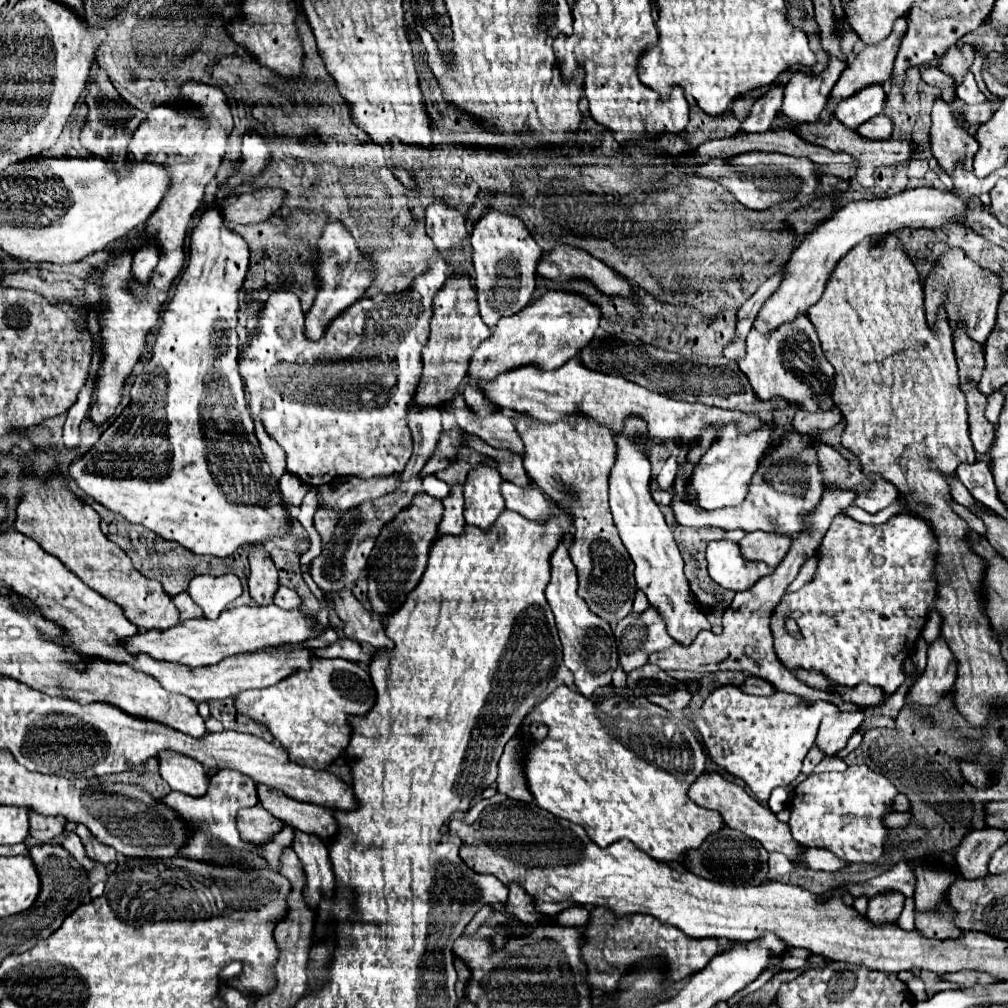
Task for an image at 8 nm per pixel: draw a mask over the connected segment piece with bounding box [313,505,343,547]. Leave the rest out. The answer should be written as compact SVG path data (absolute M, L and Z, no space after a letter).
M325 505L317 507L315 515L313 515L313 527L317 529L317 533L321 535L321 541L323 541L323 547L331 541L333 537L333 531L335 531L335 525L341 521L343 513L341 511L333 511L333 509L325 509Z

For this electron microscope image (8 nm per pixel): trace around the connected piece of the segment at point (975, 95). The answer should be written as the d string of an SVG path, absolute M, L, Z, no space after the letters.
M967 73L965 81L957 87L957 97L967 105L975 105L975 103L985 103L987 101L987 95L977 87L977 83L973 79L973 73Z

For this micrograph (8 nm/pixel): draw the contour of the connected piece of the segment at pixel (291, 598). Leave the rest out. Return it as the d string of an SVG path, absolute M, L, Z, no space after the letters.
M279 587L273 597L273 603L281 609L297 609L301 607L301 597L289 587Z

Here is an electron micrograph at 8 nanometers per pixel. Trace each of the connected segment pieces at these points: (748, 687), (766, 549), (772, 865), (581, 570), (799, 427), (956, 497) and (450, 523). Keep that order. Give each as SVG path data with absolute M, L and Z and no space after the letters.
M747 675L739 687L743 693L749 693L749 695L769 695L775 691L773 685L769 685L765 679L759 679L753 675Z
M747 533L737 545L743 559L763 561L775 567L789 551L789 537L777 537L777 533Z
M773 853L769 857L769 877L777 877L777 875L785 875L793 869L793 865L789 865L789 859L779 855L779 853Z
M519 415L515 427L525 443L523 465L529 479L571 515L575 531L569 557L579 575L579 597L585 599L591 613L615 625L629 615L637 585L633 581L633 563L617 537L607 501L609 475L617 455L613 435L587 417L565 417L565 421L545 425Z
M801 409L795 411L793 417L793 429L805 435L817 433L817 431L827 431L831 427L835 427L841 419L839 411L825 411L825 413L803 413Z
M957 477L949 479L949 485L951 485L953 501L957 501L959 505L963 505L963 507L967 507L969 511L973 511L973 507L977 505L977 501L975 501L975 499L973 499L973 495L967 491L967 487L965 487Z
M453 485L449 497L443 499L443 519L439 523L439 535L461 535L465 521L463 521L463 501L461 501L463 485Z

